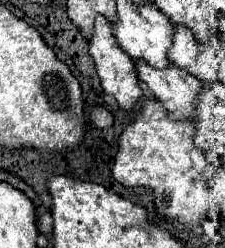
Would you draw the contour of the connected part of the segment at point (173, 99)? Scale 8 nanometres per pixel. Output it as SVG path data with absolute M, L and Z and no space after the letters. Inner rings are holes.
M137 62L137 72L155 98L173 114L173 120L195 120L195 98L201 90L201 82L197 78L173 64L165 70L157 70L145 62Z

